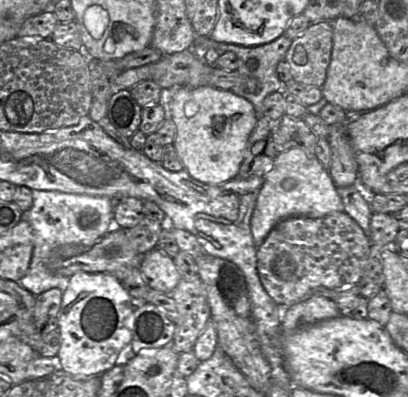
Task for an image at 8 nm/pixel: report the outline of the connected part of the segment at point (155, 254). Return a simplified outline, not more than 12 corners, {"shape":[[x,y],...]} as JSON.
{"shape":[[158,248],[142,256],[150,288],[171,294],[182,279],[173,258]]}

